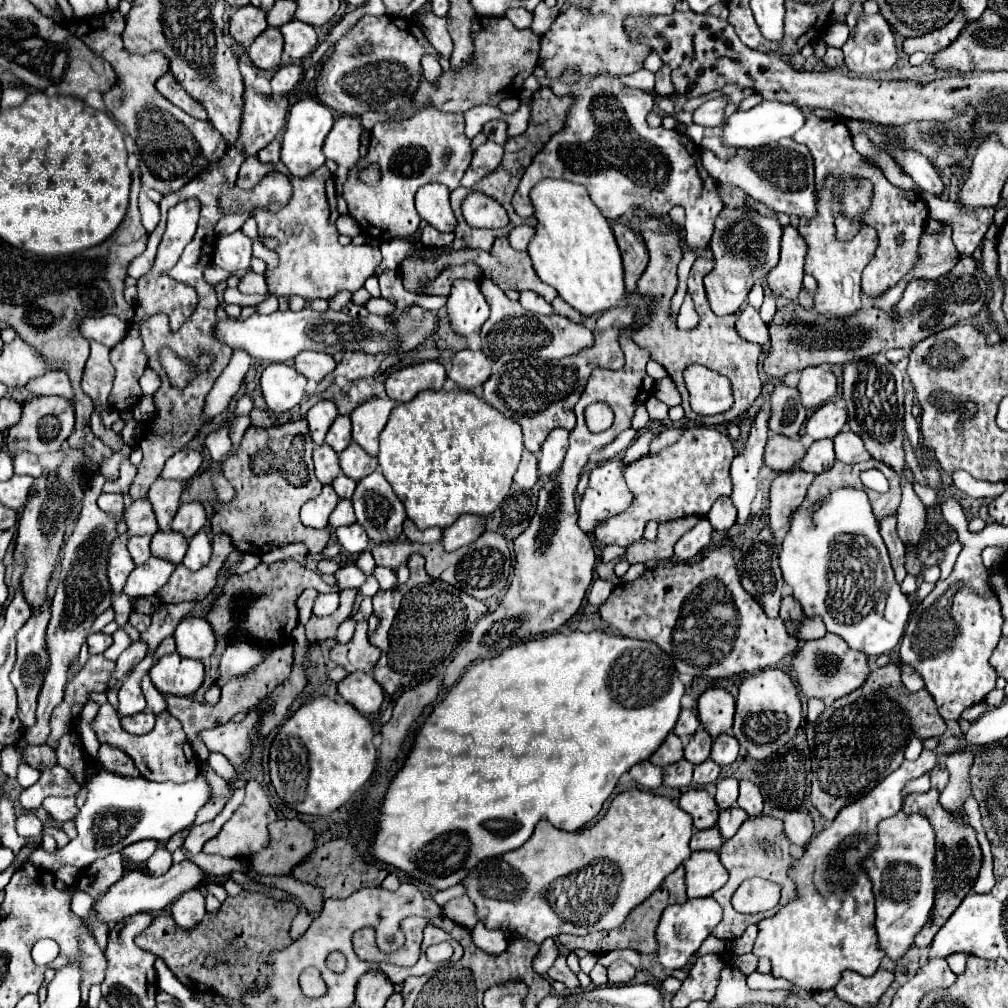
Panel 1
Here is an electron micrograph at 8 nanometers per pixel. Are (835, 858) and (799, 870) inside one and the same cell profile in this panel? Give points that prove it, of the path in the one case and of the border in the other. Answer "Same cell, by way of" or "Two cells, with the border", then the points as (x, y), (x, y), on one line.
Same cell, by way of (811, 865)

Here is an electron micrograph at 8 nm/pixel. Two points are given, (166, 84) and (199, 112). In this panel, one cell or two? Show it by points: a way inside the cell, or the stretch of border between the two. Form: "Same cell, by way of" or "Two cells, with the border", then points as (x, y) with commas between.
Same cell, by way of (180, 95)

